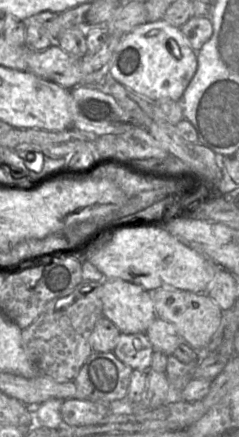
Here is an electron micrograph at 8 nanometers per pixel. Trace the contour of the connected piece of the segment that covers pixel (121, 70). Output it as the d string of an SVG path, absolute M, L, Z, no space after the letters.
M161 19L139 25L122 37L110 62L109 76L151 101L181 101L197 67L197 52L182 34L180 27Z

